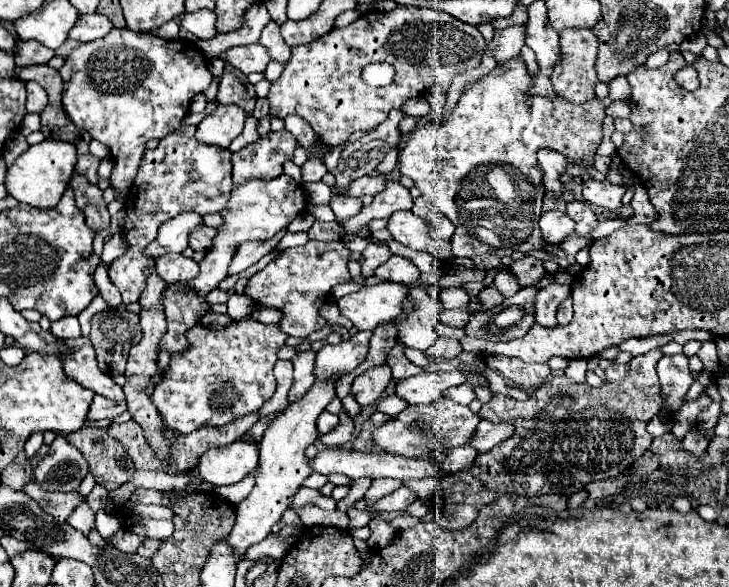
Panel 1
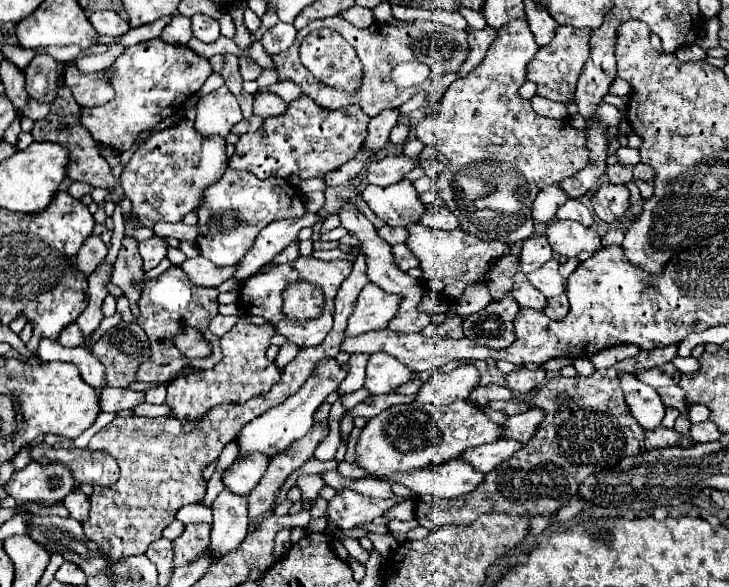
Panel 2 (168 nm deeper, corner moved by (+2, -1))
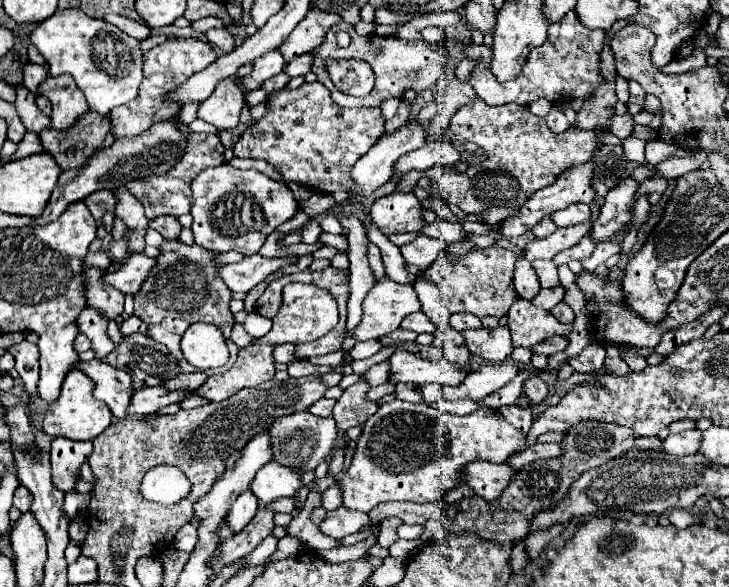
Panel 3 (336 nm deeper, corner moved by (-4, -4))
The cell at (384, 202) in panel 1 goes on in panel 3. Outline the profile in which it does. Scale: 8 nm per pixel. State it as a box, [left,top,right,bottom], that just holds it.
[371,193,423,235]

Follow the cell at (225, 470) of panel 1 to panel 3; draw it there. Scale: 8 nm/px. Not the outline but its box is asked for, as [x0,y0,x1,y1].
[251,461,301,503]

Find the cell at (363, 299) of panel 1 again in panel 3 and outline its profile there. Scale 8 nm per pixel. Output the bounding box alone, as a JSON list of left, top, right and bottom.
[355,279,421,341]

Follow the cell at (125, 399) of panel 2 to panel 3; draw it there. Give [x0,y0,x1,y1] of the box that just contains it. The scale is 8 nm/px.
[129,385,193,413]

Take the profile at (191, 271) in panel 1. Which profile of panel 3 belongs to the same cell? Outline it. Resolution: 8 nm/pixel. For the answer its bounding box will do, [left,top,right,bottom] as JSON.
[219,253,297,293]

